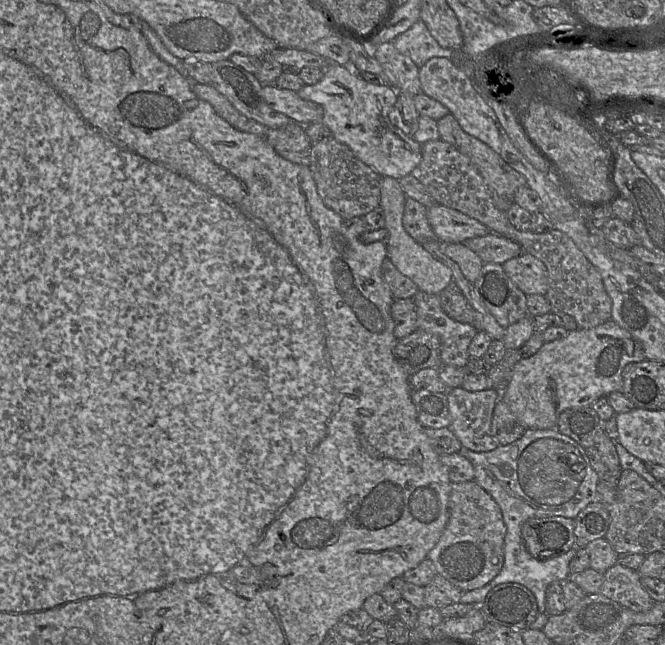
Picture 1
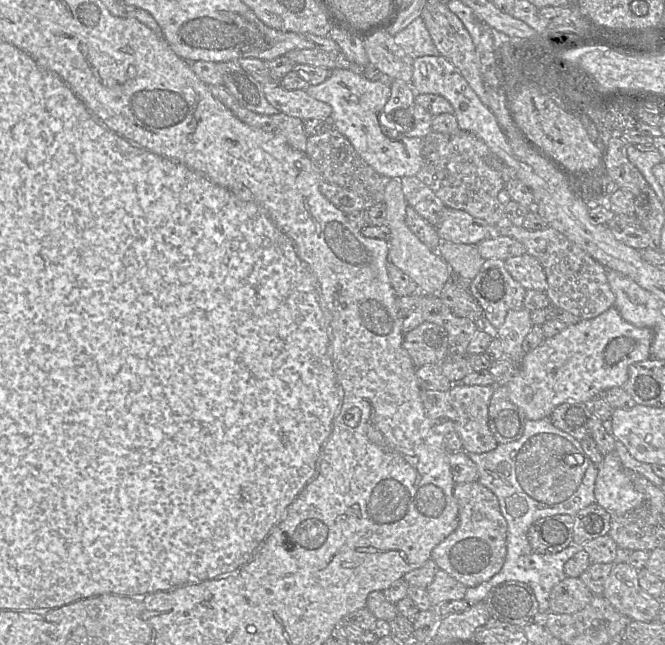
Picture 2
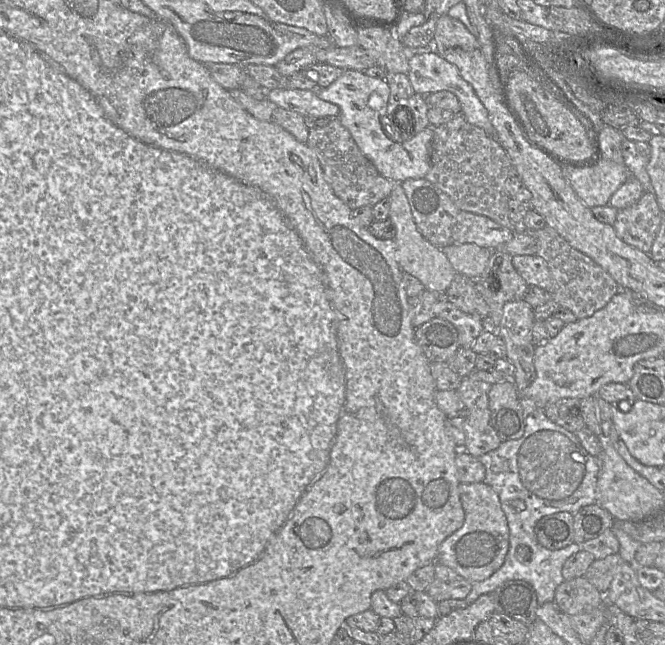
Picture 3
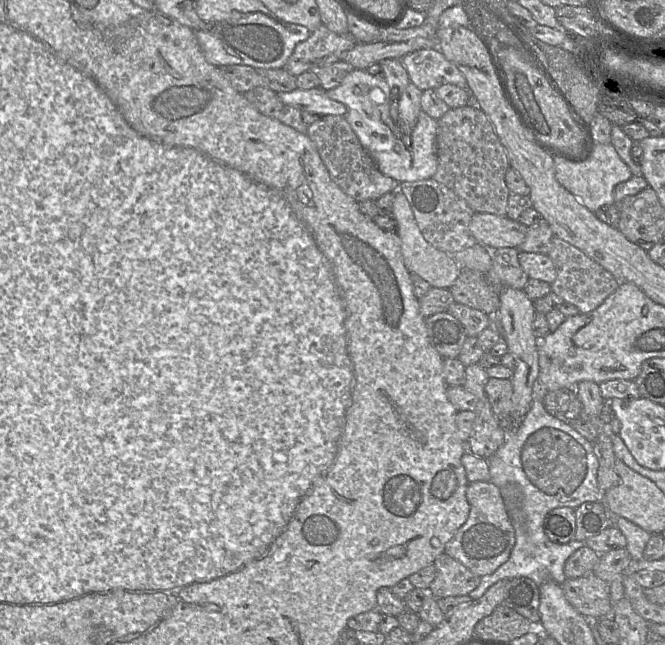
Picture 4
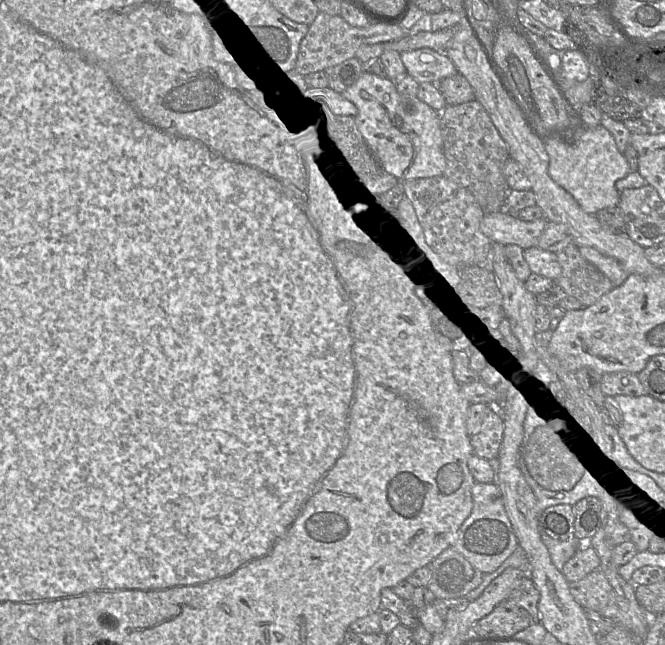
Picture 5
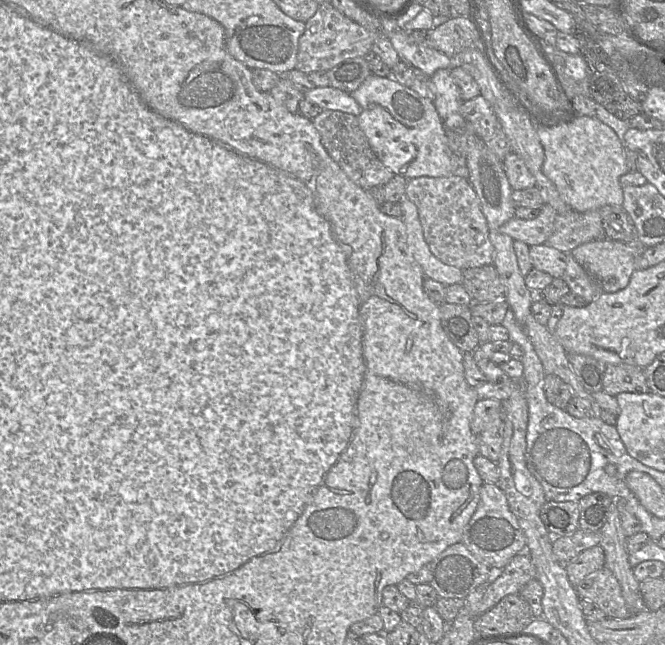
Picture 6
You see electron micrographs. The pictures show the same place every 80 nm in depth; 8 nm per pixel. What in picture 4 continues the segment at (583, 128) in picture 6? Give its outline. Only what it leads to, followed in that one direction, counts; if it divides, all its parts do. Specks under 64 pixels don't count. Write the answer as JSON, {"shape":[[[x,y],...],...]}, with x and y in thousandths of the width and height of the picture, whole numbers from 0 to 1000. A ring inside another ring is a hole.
{"shape":[[[919,222],[895,223],[886,247],[874,253],[860,253],[841,243],[832,247],[838,281],[890,329],[923,316],[925,290],[952,273]]]}

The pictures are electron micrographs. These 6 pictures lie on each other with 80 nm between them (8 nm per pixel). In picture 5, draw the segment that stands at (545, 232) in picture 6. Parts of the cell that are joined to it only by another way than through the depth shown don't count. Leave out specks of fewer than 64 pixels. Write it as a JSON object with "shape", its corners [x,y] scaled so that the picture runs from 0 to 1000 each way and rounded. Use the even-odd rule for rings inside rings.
{"shape":[[[746,329],[728,333],[722,355],[740,375],[755,380],[773,378],[788,388],[808,381],[823,344],[818,336],[792,344],[762,329]]]}

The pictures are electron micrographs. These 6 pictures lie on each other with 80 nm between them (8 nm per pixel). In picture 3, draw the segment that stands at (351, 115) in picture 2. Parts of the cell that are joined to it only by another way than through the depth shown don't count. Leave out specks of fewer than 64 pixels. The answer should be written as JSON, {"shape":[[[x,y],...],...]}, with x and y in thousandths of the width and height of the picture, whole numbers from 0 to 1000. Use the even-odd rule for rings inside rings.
{"shape":[[[517,109],[499,130],[490,136],[474,136],[474,143],[484,155],[510,166],[508,184],[513,192],[526,205],[541,234],[571,271],[595,282],[639,276],[648,259],[654,197],[645,192],[617,216],[606,217],[606,205],[592,183],[582,180],[586,136],[579,124],[552,118],[546,110]]]}

